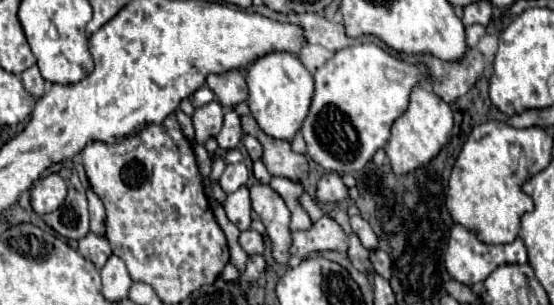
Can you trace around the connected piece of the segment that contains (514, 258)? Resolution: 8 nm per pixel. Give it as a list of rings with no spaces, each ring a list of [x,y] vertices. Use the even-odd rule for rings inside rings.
[[[458,223],[450,229],[450,241],[448,241],[448,249],[444,253],[444,265],[450,273],[450,277],[454,277],[456,281],[460,281],[464,285],[474,285],[478,281],[484,281],[498,265],[504,265],[504,263],[526,263],[526,247],[520,237],[516,237],[512,243],[488,245],[488,243],[480,241],[474,231],[470,231]]]

